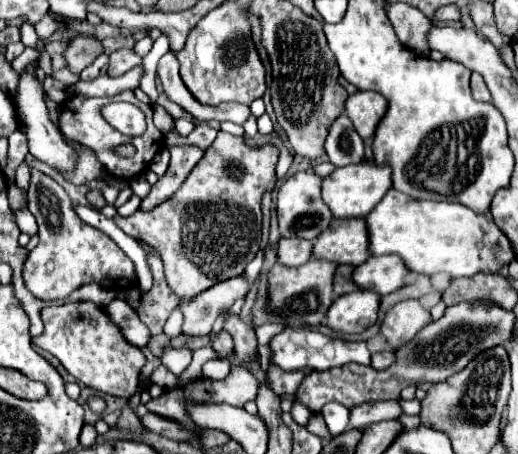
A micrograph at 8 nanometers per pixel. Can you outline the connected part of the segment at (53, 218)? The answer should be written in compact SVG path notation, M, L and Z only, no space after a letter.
M32 170L30 178L30 212L40 228L40 242L24 264L24 280L34 296L52 302L90 282L100 282L106 288L116 288L118 280L122 286L136 284L134 262L104 232L80 222L62 186L38 170Z

